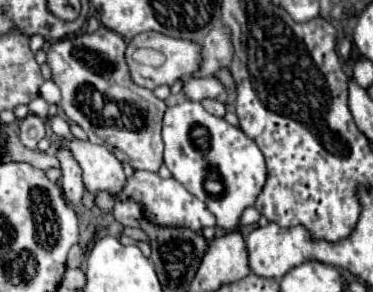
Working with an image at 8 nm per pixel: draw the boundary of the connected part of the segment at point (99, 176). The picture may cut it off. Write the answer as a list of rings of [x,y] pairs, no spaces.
[[[64,141],[64,147],[72,151],[76,161],[82,167],[84,187],[90,193],[106,191],[108,195],[118,197],[126,187],[126,175],[122,163],[108,151],[104,145],[94,145],[90,141]]]

